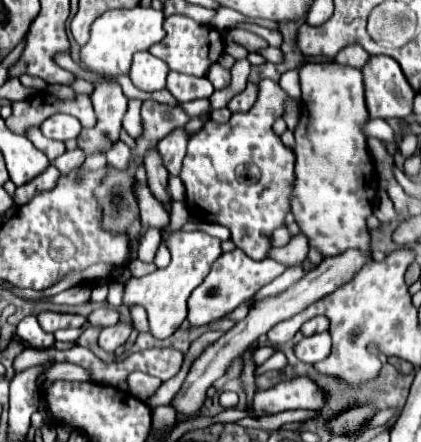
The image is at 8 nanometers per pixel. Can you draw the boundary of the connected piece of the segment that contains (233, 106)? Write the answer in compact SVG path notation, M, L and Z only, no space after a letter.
M248 83L248 87L242 93L238 93L236 97L232 97L232 101L228 103L230 113L246 113L246 111L250 111L250 107L254 105L254 97L256 95L258 95L256 85Z

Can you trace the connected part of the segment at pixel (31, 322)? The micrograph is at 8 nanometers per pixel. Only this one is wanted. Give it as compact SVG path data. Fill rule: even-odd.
M34 315L24 317L20 321L20 325L16 329L16 335L20 339L24 339L26 345L30 345L30 347L44 347L44 349L48 349L48 347L54 345L54 335L42 331L42 327L38 325L38 319Z

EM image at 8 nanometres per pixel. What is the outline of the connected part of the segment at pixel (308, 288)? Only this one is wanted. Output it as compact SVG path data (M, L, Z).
M348 249L344 251L342 255L336 255L336 257L326 257L320 265L314 267L314 271L310 271L310 275L306 275L306 279L302 279L302 283L290 287L290 291L286 291L286 295L276 295L274 299L264 299L262 303L258 303L258 307L252 307L248 317L240 323L236 323L222 339L218 339L216 343L212 343L210 347L204 349L204 353L192 363L190 367L190 373L180 389L180 393L176 395L176 399L172 401L172 405L176 407L178 413L184 413L184 415L194 415L200 405L204 403L204 397L206 397L206 389L218 379L224 375L224 371L228 369L228 365L238 359L242 355L242 351L252 345L260 335L264 335L270 327L274 327L276 323L284 321L284 319L290 319L294 317L296 313L304 311L308 305L316 303L318 299L330 295L332 291L336 291L338 287L350 283L356 273L368 263L372 261L372 251L356 251L356 249Z

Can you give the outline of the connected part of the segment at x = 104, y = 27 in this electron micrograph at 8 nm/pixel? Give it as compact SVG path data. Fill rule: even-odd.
M152 7L134 9L110 9L100 15L90 27L90 39L80 47L80 61L86 69L100 75L126 75L132 67L132 55L146 51L150 45L164 39L164 13Z

